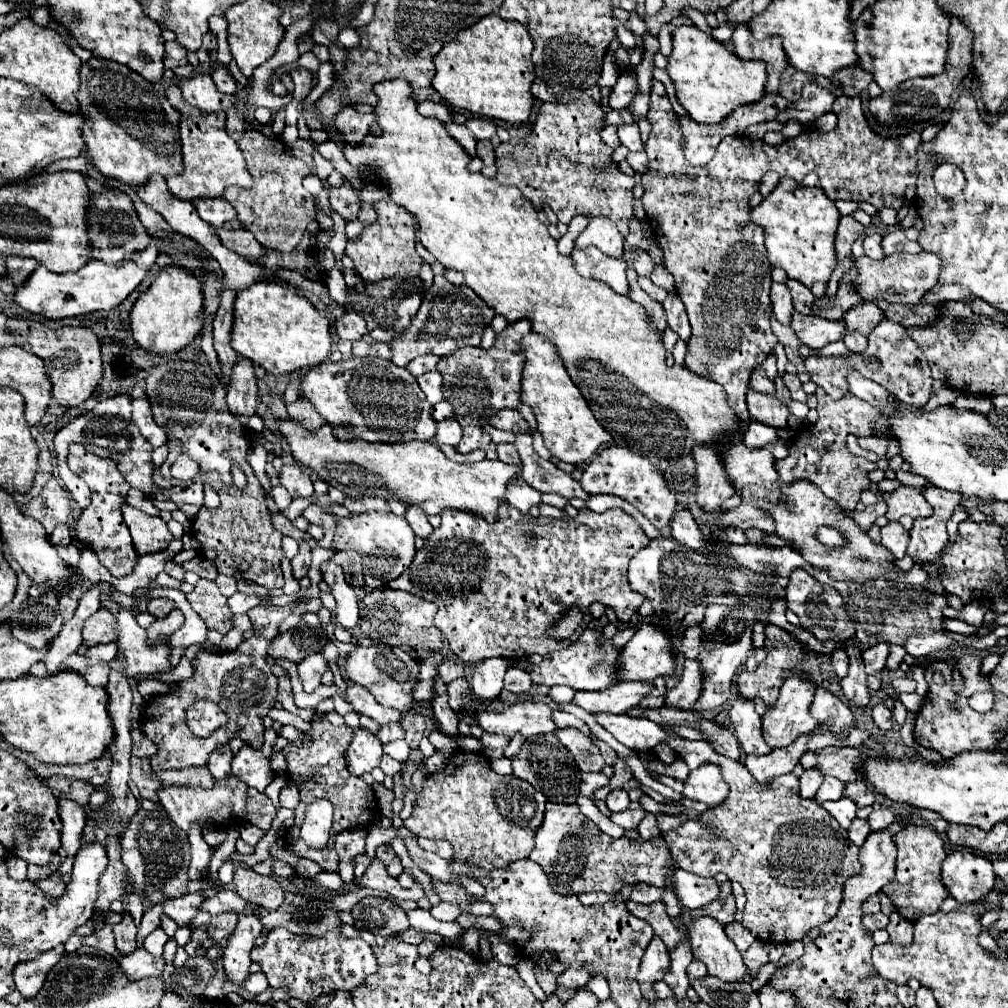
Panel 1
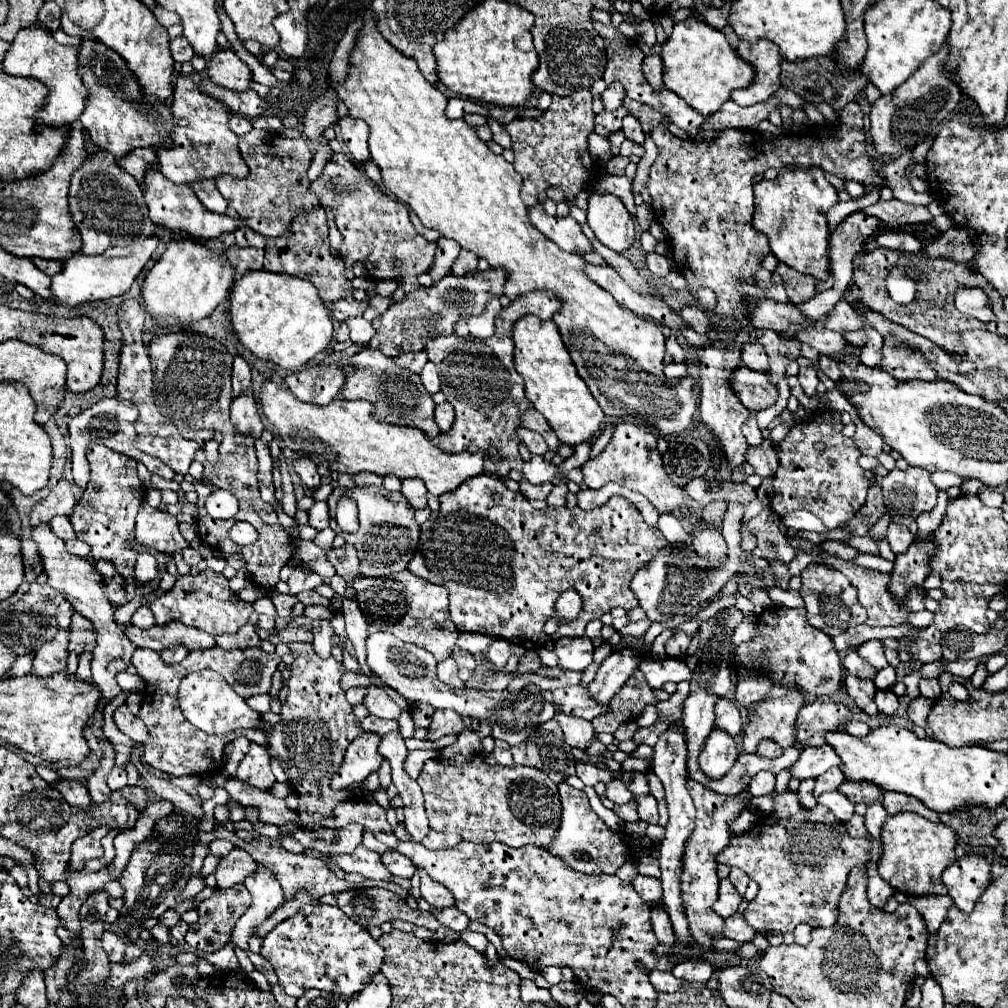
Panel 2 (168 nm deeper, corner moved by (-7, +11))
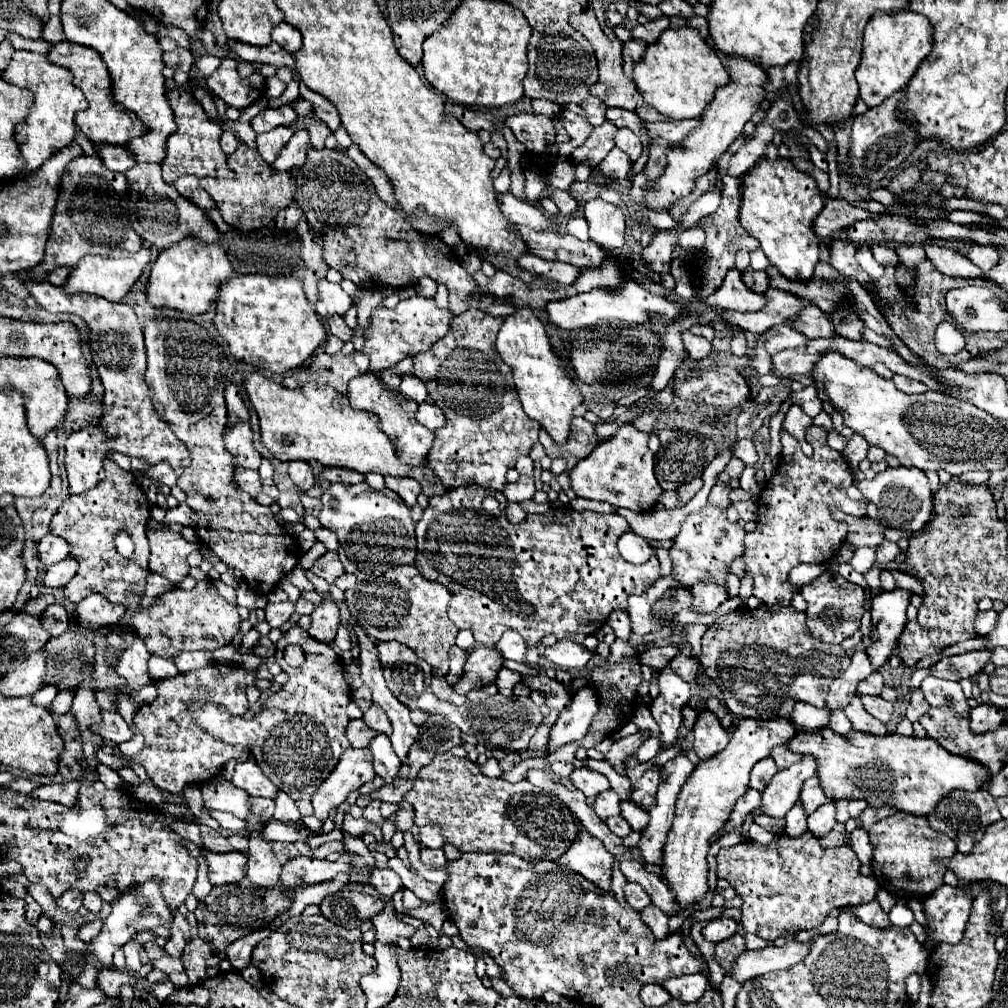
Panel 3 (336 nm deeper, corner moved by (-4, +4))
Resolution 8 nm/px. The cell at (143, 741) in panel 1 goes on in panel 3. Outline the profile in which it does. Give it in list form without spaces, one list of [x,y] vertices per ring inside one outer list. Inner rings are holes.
[[[103,711],[99,729],[95,729],[95,733],[103,733],[105,741],[113,741],[117,745],[123,741],[129,741],[133,737],[133,731],[123,721],[123,717],[119,713],[111,713],[111,711]]]

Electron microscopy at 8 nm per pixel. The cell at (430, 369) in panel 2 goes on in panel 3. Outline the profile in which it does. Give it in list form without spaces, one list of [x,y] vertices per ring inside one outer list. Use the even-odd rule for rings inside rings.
[[[403,375],[403,381],[401,381],[397,393],[401,393],[407,399],[413,399],[415,403],[423,403],[427,399],[425,383],[421,379],[417,379],[415,375]]]

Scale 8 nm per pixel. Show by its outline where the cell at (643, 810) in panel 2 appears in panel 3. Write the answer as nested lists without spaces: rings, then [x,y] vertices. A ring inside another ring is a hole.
[[[621,801],[621,817],[631,825],[633,831],[643,831],[649,821],[649,813],[631,801]]]

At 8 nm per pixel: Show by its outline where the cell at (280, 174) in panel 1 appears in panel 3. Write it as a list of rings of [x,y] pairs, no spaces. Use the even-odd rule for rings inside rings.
[[[239,145],[233,155],[229,155],[229,167],[235,171],[233,179],[201,179],[201,187],[213,197],[217,209],[221,211],[223,219],[233,229],[259,229],[265,227],[275,215],[287,207],[293,201],[295,195],[295,181],[289,173],[277,173],[265,163],[255,149],[249,149],[247,145]]]

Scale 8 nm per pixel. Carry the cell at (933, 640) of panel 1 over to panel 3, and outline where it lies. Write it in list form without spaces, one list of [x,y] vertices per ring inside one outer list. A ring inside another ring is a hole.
[[[801,564],[790,571],[789,583],[795,589],[800,589],[821,575],[823,571],[825,571],[823,564]]]

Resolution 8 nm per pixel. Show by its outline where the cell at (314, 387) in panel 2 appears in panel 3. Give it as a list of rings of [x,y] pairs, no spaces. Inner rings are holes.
[[[353,351],[349,355],[335,355],[331,363],[331,371],[323,377],[325,383],[333,385],[339,393],[347,393],[347,385],[353,377],[363,375],[369,371],[369,361],[367,355]]]

